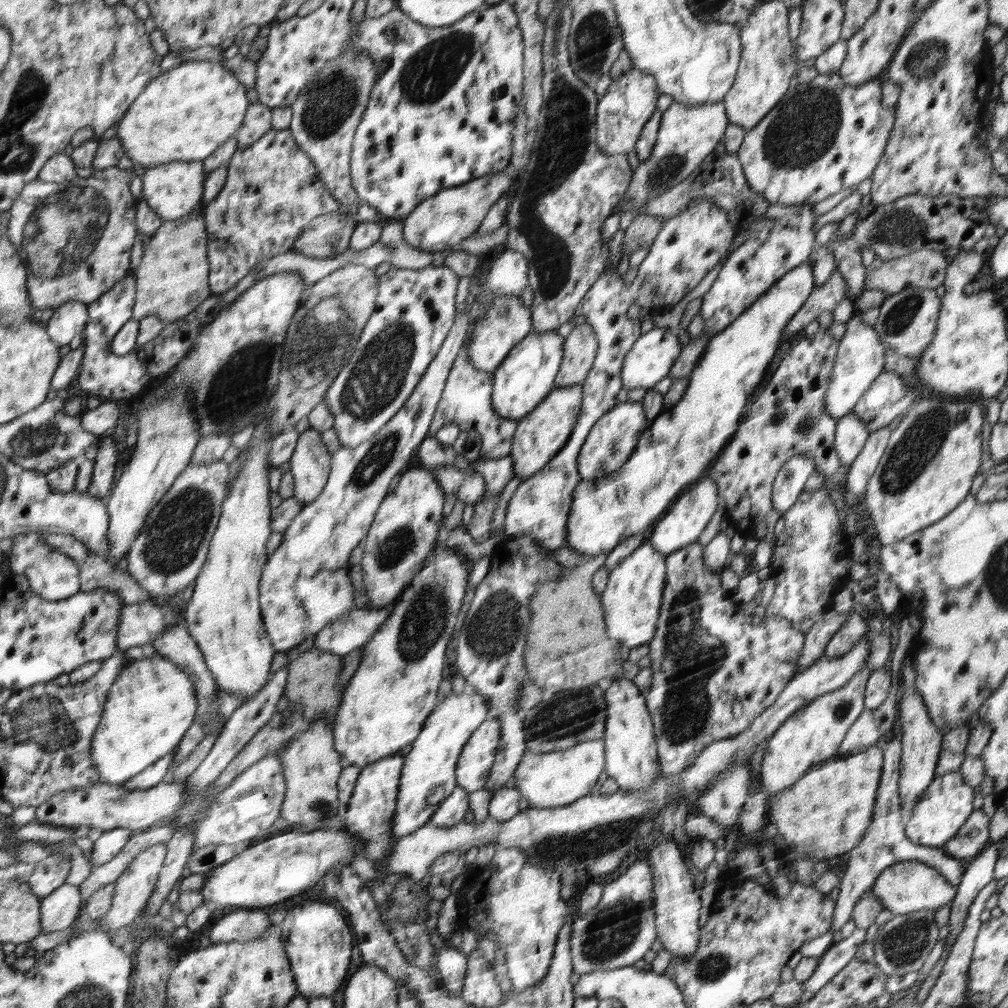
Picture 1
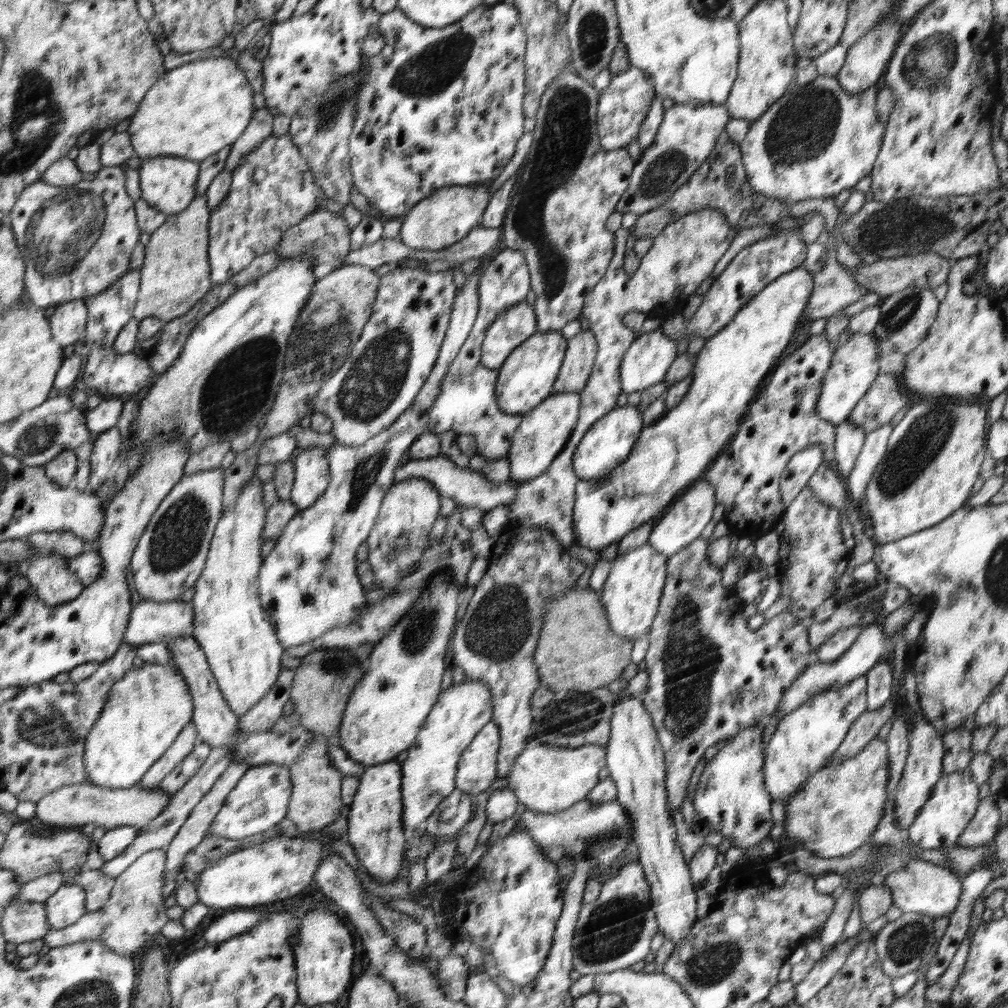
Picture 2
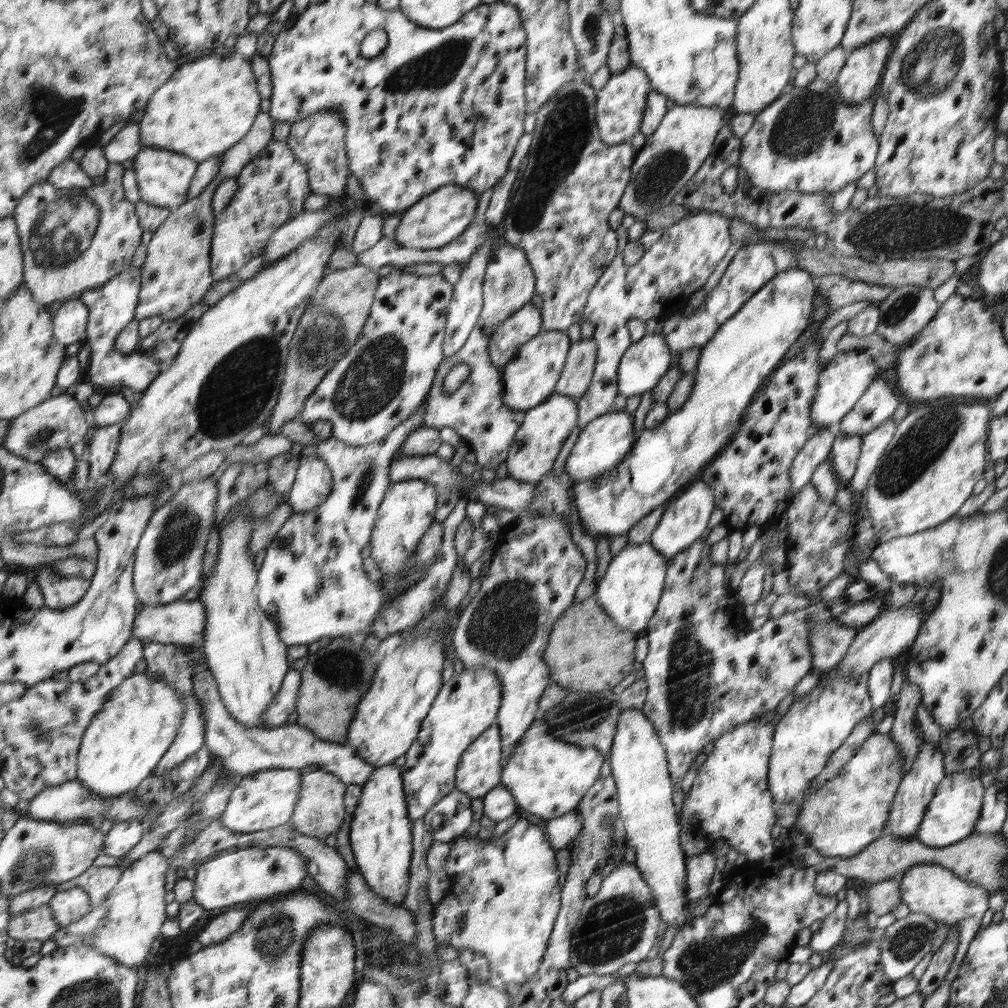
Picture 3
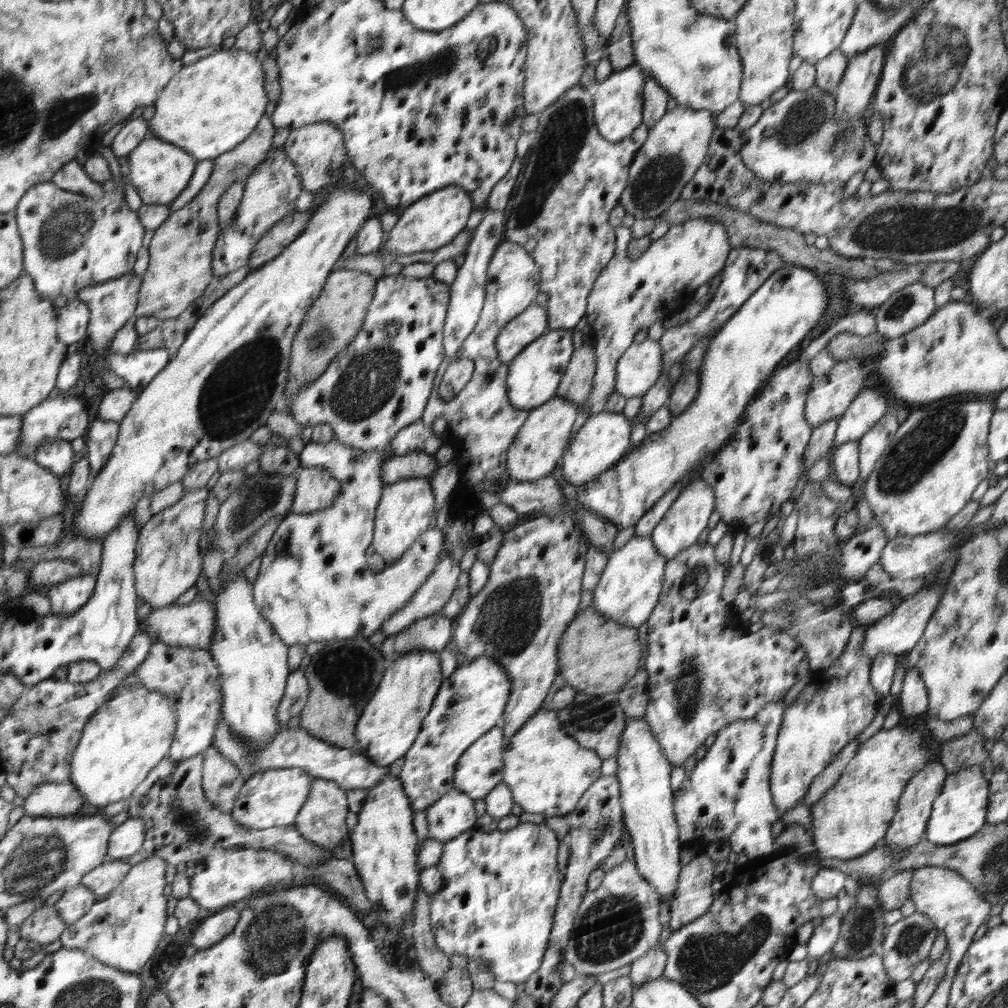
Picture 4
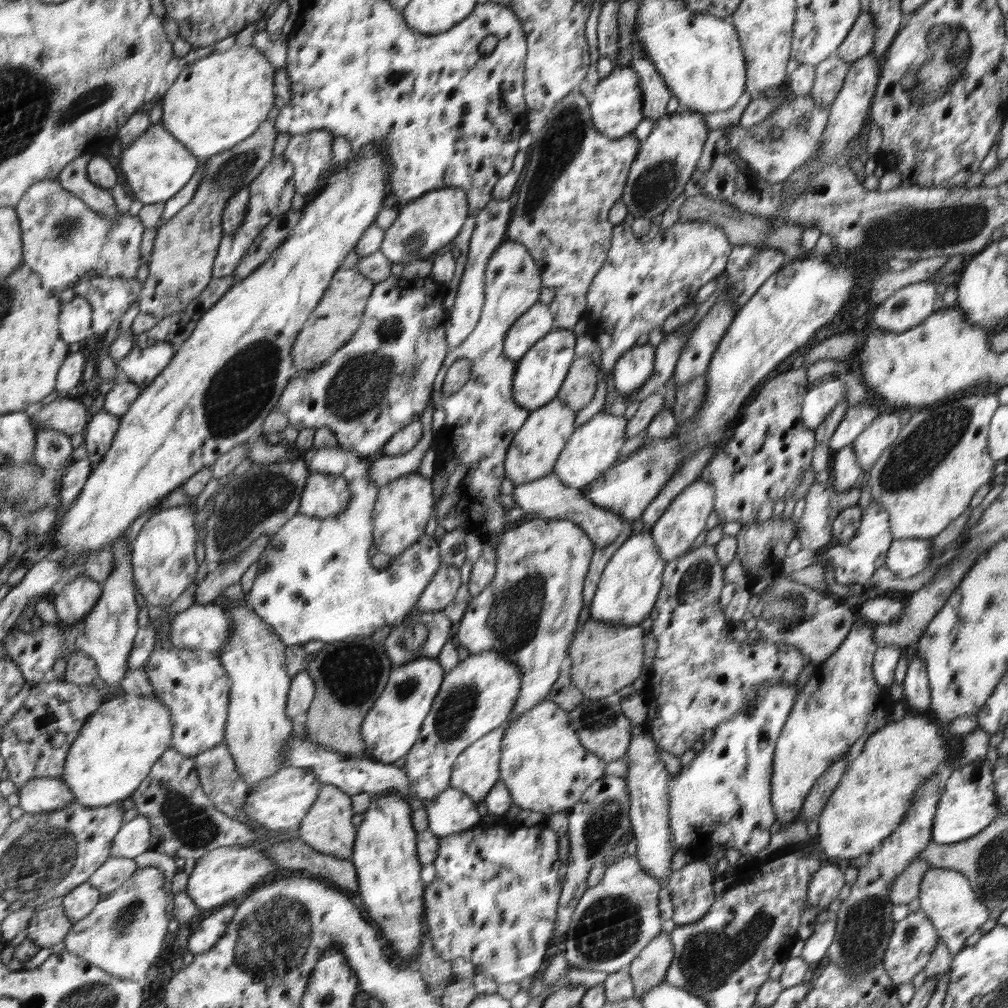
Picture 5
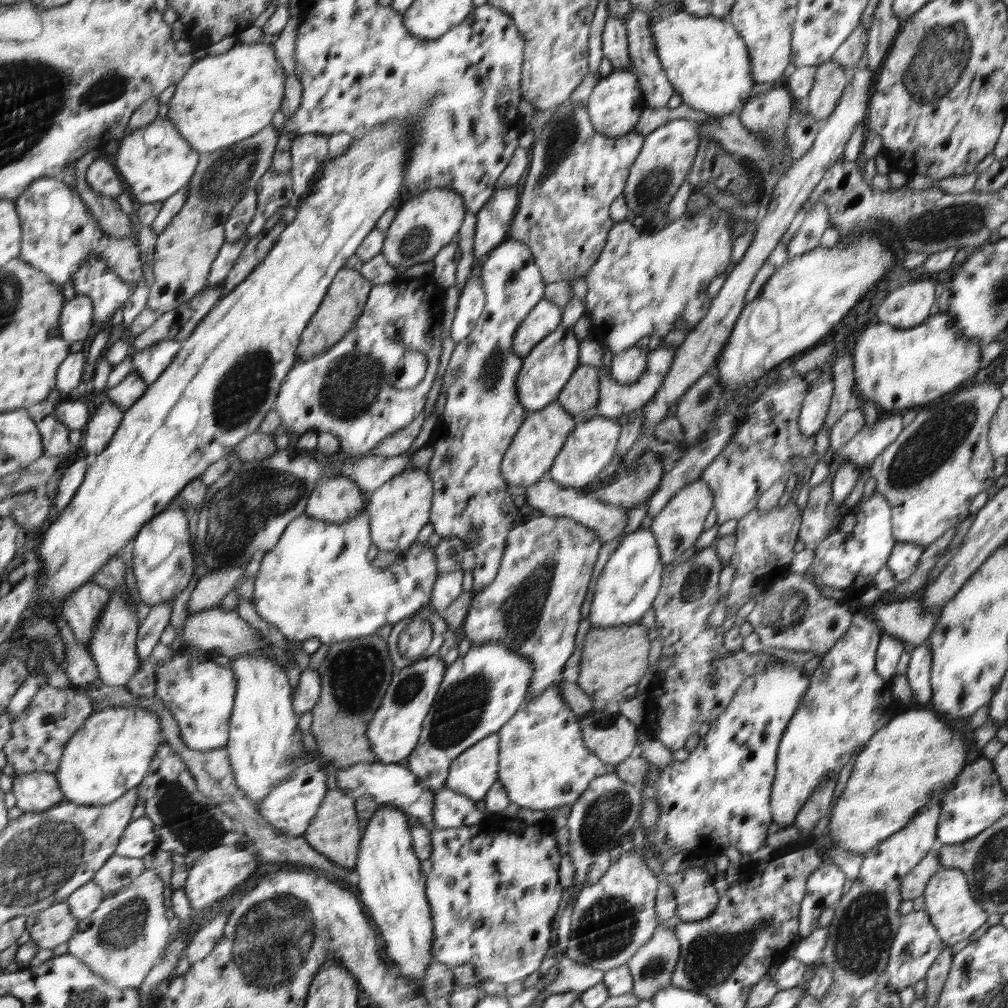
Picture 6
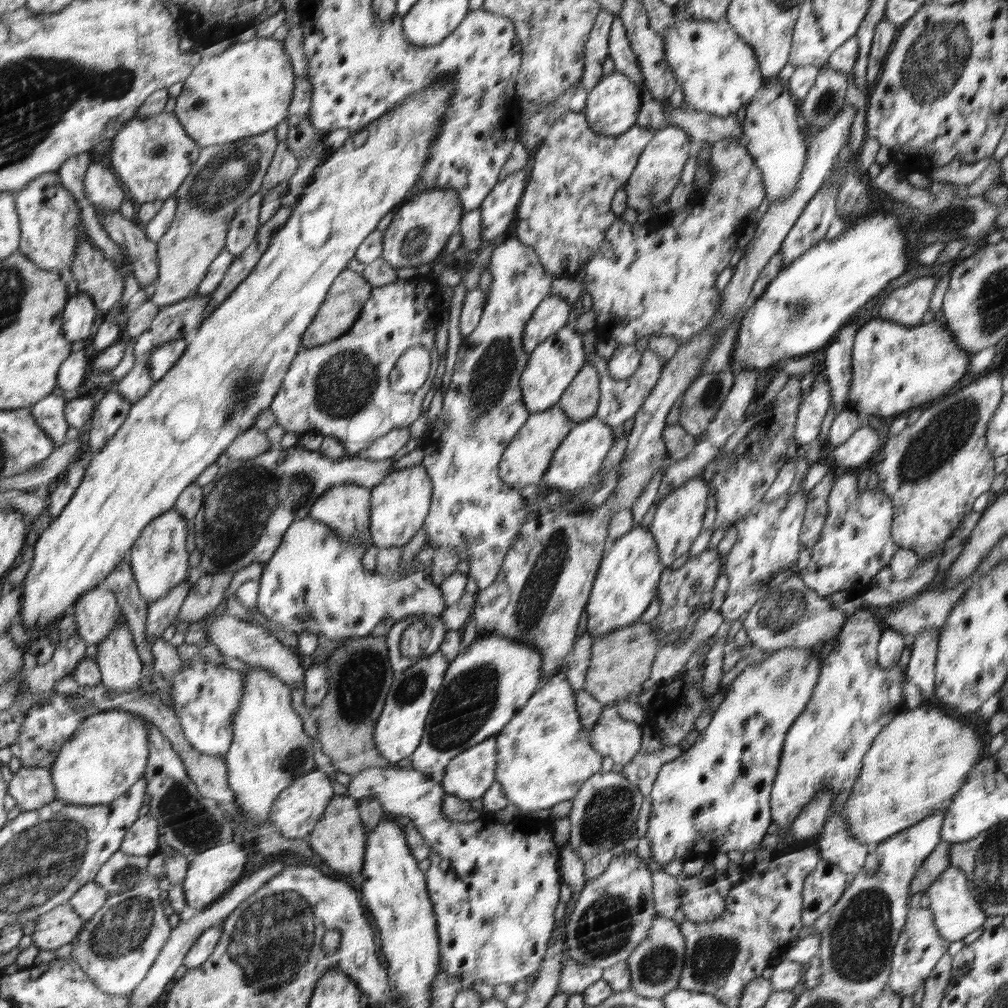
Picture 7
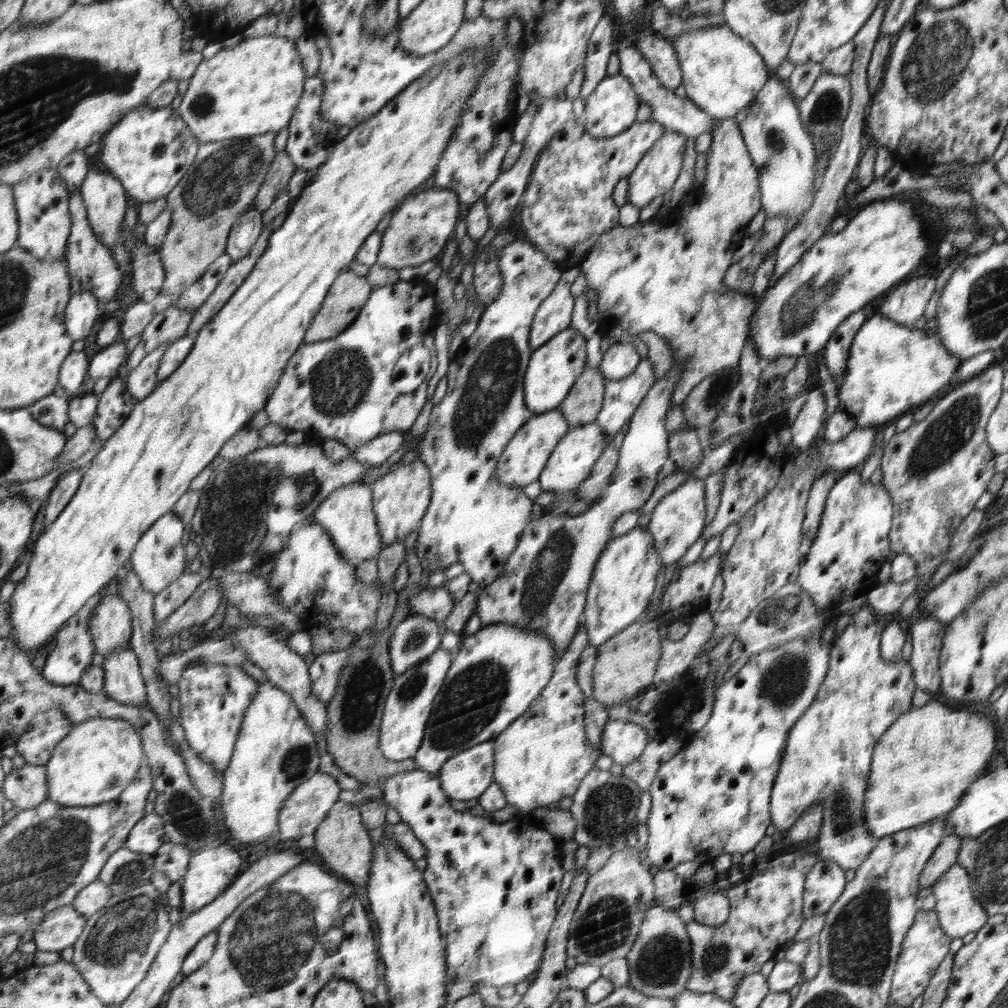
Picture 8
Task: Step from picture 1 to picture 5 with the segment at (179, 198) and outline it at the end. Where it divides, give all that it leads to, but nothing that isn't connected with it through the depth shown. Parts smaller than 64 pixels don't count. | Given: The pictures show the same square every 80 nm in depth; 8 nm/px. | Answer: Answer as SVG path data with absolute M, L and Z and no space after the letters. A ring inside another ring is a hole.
M161 122L151 124L142 136L133 140L130 146L126 146L122 151L121 160L122 172L129 184L127 190L144 205L169 201L189 184L200 164L197 155L178 142Z

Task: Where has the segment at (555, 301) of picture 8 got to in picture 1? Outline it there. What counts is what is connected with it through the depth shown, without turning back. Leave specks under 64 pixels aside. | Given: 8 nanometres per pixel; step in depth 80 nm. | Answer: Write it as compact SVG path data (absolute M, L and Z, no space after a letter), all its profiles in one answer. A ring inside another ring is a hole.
M493 298L492 308L482 320L474 319L472 333L466 345L470 354L470 365L486 373L493 373L509 357L518 342L523 342L533 332L533 310L518 298Z

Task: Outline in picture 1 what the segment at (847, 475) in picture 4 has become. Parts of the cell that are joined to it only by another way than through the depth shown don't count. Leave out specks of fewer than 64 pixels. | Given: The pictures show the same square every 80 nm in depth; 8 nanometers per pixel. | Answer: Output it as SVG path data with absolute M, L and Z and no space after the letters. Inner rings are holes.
M853 412L837 420L837 455L843 465L850 466L856 460L869 434L865 422Z

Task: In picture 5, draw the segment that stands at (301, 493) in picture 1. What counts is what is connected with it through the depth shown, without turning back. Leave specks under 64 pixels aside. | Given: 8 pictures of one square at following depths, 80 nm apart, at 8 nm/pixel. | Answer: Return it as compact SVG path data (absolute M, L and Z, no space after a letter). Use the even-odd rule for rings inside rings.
M310 473L298 513L318 518L336 516L349 501L349 482L334 474Z

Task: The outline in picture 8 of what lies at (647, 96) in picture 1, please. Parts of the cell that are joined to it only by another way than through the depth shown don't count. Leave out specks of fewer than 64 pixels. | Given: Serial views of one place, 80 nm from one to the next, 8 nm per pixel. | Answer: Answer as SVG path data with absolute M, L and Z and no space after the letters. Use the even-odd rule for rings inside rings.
M620 73L614 76L606 75L598 86L594 89L593 94L586 98L586 104L581 121L585 130L596 138L613 137L617 134L624 133L628 126L636 122L636 110L638 110L638 95L633 84L630 84L629 78Z

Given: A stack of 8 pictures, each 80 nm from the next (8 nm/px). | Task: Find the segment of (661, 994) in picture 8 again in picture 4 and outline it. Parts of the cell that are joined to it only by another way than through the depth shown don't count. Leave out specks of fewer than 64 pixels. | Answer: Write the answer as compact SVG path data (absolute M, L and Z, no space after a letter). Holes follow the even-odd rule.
M664 945L659 948L653 946L642 958L638 958L630 965L628 975L632 979L633 986L648 984L664 976L666 962L668 962L668 951L665 950Z

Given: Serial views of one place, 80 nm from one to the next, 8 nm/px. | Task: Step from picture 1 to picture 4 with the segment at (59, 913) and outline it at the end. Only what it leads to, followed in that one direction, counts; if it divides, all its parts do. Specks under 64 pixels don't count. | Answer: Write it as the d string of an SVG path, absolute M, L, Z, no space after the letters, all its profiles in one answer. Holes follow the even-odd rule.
M82 883L76 889L62 893L52 902L58 907L58 911L62 912L62 919L72 925L85 918L97 901L97 895Z

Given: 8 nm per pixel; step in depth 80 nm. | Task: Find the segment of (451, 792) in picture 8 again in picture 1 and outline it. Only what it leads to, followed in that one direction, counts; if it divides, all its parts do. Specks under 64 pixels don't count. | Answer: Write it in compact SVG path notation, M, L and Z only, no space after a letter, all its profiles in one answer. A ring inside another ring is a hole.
M496 717L486 718L478 726L457 762L457 786L469 794L485 788L500 749L501 737L501 722Z

